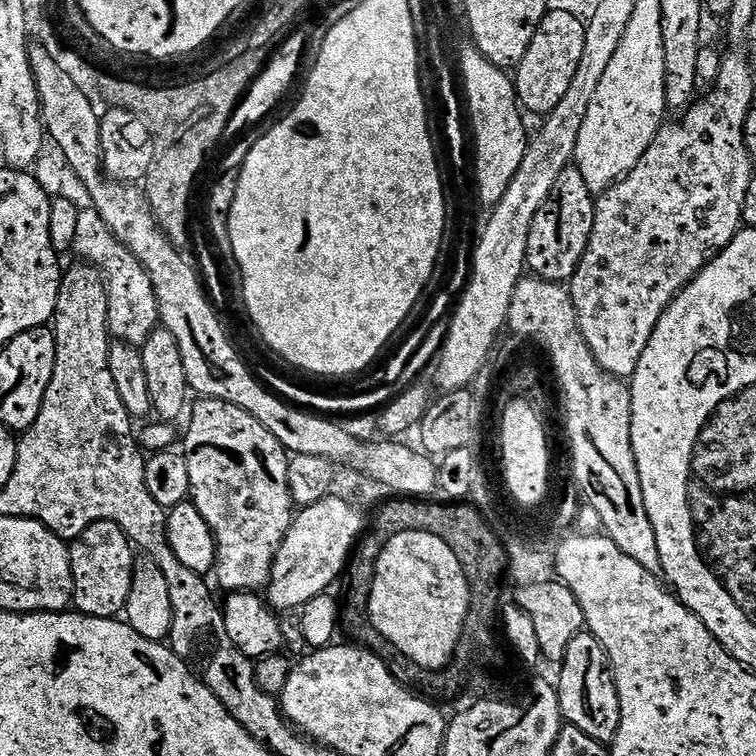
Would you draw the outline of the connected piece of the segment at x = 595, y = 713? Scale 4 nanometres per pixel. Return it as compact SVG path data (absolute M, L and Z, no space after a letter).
M581 634L570 642L568 653L562 661L558 699L561 717L567 723L600 744L611 745L612 739L618 734L618 690L612 680L612 669L608 666L608 654L595 636Z

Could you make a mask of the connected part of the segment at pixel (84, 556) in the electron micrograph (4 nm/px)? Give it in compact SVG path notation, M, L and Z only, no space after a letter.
M112 520L94 522L75 540L71 541L72 587L70 595L76 599L75 607L85 616L111 620L127 609L132 593L136 560L132 557L129 533Z

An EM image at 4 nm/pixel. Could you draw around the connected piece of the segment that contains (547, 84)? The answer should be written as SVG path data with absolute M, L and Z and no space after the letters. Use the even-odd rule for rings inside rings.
M560 12L553 20L545 18L541 21L540 27L536 29L533 40L529 44L532 52L526 50L528 60L522 58L515 69L515 95L520 98L526 97L529 109L547 113L566 97L574 82L578 62L581 61L584 27L582 20L579 20L572 12ZM524 85L527 85L526 92Z

